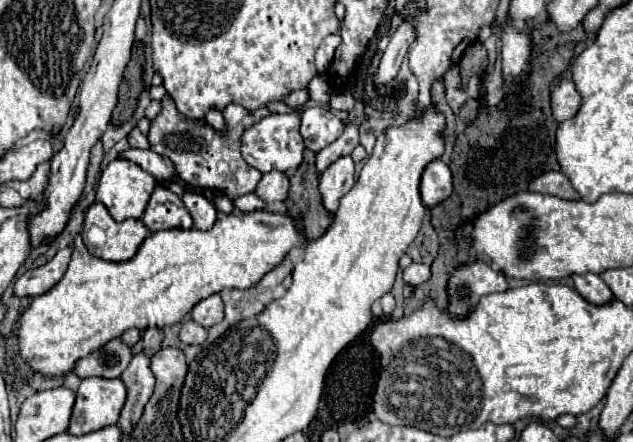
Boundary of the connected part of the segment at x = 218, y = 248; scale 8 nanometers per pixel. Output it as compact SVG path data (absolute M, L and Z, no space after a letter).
M254 210L254 212L232 212L232 214L220 214L212 230L182 230L182 228L170 228L150 234L138 248L136 256L126 262L108 262L102 258L96 258L88 252L88 248L82 242L82 236L76 236L74 240L74 252L72 260L68 264L66 274L62 280L52 286L48 292L34 296L30 306L22 312L18 320L18 346L20 356L24 362L44 378L58 378L66 376L74 370L74 364L78 358L84 358L88 352L94 352L96 348L102 348L108 340L122 336L122 332L130 328L152 328L152 326L172 326L180 322L200 300L218 294L224 288L238 288L248 290L256 286L264 274L268 274L272 268L276 268L286 254L294 246L304 246L306 236L300 220L280 214L280 212L268 212L268 210Z

